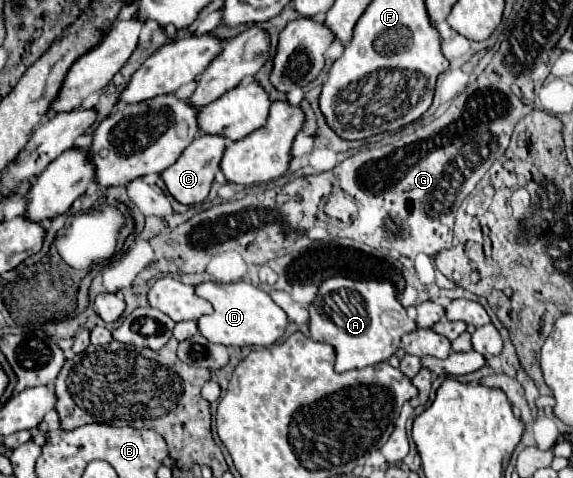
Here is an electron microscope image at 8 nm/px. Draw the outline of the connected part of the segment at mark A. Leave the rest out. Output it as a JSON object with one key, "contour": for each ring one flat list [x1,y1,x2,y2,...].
{"contour":[[332,276,322,282,316,298,308,306,310,338,328,342,336,350,336,372,374,366,388,360,400,346,400,338,416,330,416,322,408,318,396,300,394,286,388,282,358,282,344,276]]}

